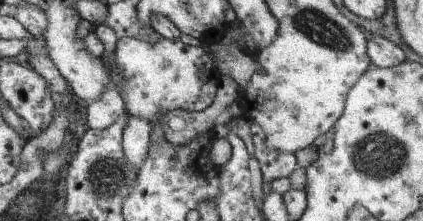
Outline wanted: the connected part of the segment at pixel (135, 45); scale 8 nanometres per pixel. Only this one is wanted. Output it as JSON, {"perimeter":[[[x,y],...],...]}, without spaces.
{"perimeter":[[[123,37],[117,41],[115,66],[121,78],[121,98],[130,116],[142,118],[151,125],[151,144],[167,141],[157,125],[162,115],[175,109],[204,111],[214,101],[221,83],[221,73],[203,47],[183,44],[180,39],[160,37],[156,42],[147,37]]]}

